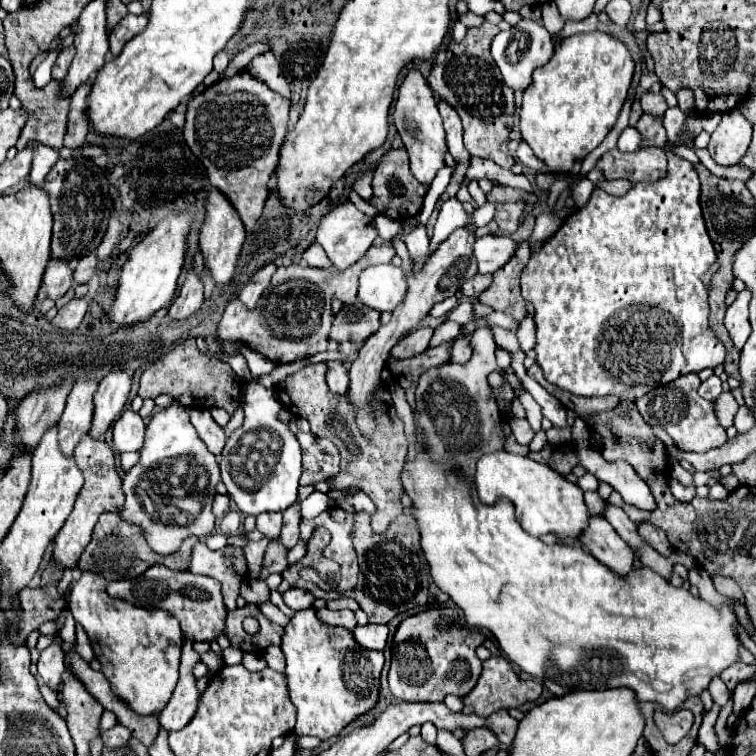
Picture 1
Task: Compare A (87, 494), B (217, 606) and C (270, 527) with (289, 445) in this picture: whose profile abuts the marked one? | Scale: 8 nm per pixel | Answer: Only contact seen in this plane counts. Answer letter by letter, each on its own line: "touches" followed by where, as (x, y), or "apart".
A: apart
B: apart
C: touches (268, 512)

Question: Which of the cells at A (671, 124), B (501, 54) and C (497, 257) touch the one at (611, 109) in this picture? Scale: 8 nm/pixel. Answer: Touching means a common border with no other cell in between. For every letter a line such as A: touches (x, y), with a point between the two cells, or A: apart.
A: apart
B: touches (538, 67)
C: apart

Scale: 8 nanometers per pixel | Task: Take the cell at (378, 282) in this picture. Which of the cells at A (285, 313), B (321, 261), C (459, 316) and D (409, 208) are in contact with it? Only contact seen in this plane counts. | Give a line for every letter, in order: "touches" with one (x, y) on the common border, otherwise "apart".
A: touches (362, 271)
B: apart
C: apart
D: apart

